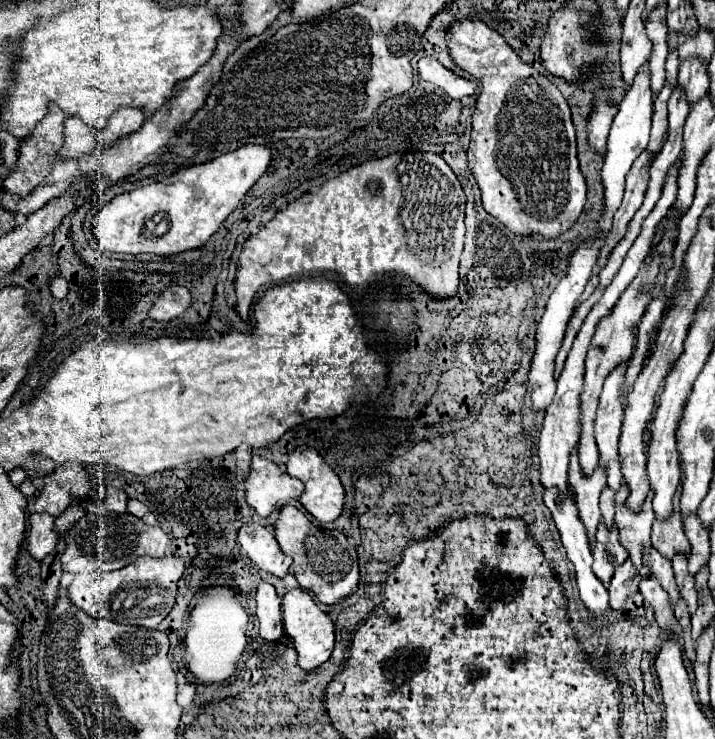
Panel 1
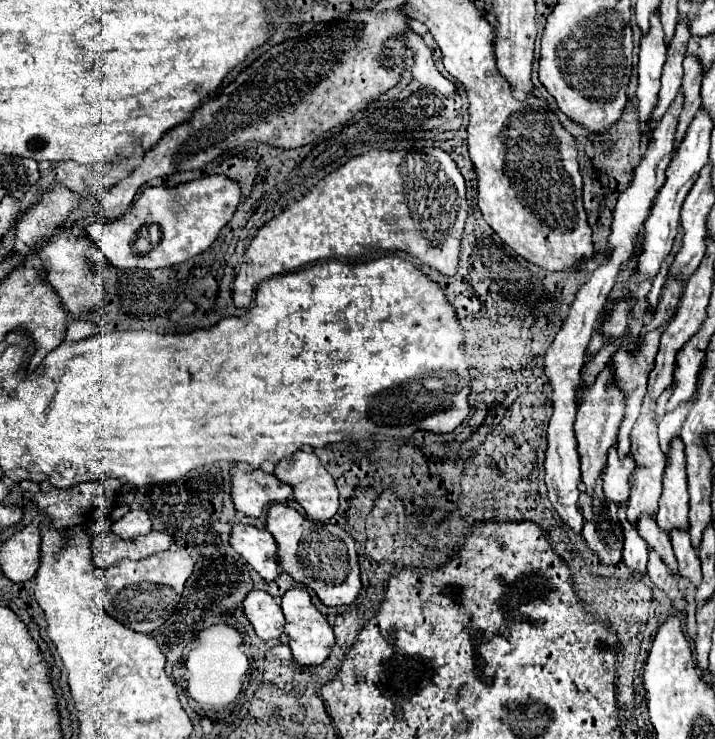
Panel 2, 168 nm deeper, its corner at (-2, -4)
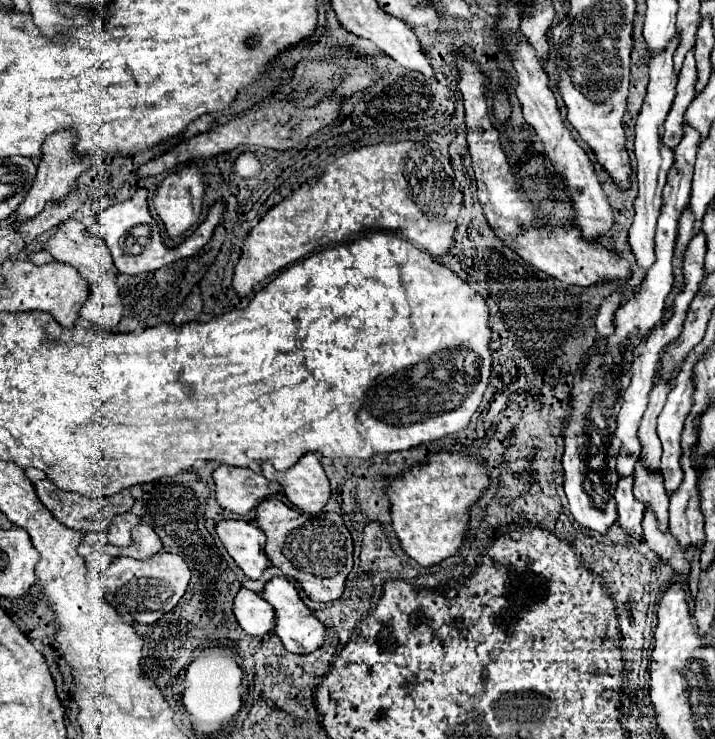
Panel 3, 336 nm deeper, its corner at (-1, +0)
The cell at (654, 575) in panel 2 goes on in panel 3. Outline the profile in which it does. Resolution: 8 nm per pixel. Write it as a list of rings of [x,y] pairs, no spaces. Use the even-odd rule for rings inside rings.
[[[647,508],[645,510],[645,518],[643,518],[643,534],[647,544],[661,556],[665,558],[675,572],[679,574],[687,574],[689,572],[689,560],[685,558],[681,546],[677,544],[677,538],[673,538],[671,532],[661,532],[657,518],[653,516],[653,510]]]

